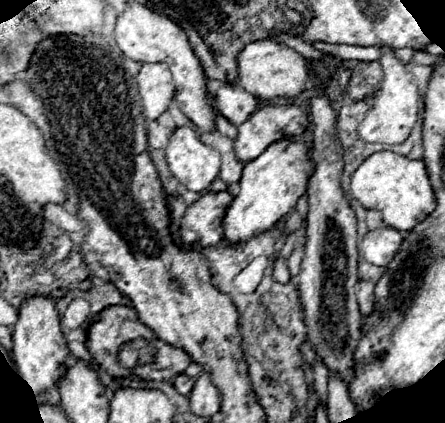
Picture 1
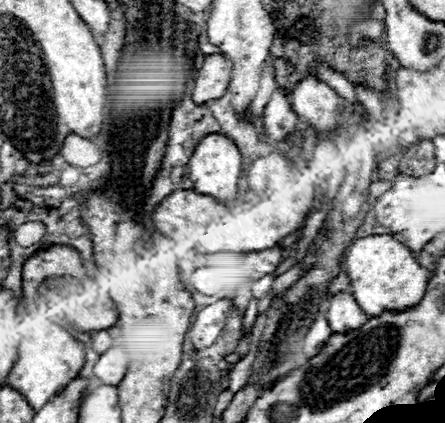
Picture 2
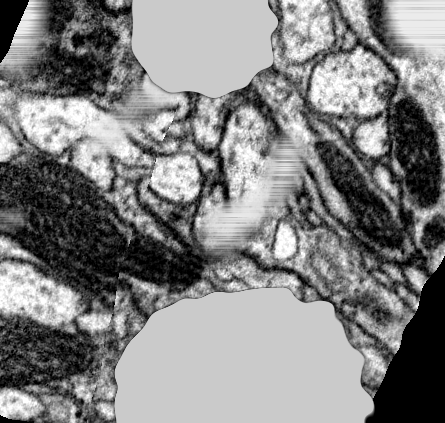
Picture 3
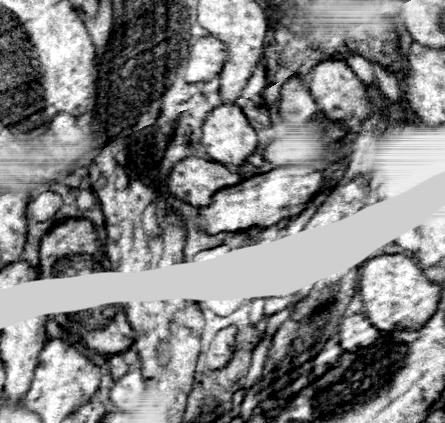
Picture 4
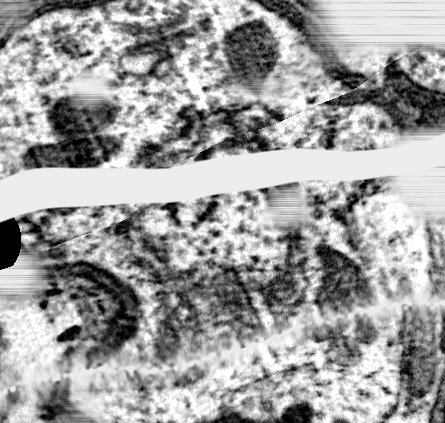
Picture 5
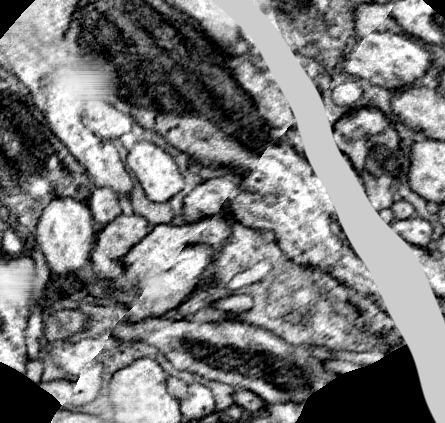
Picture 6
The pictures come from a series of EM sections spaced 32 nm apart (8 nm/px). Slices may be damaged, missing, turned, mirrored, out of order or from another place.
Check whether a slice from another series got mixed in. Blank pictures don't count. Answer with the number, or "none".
5

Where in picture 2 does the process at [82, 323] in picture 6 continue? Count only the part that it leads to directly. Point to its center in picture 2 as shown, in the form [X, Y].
[417, 162]

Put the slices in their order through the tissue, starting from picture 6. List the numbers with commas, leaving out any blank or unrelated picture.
6, 1, 3, 4, 2

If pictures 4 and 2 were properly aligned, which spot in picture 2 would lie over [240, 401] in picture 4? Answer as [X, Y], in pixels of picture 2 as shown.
[228, 377]

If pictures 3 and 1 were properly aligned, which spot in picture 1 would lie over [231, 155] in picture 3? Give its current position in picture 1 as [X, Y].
[253, 178]

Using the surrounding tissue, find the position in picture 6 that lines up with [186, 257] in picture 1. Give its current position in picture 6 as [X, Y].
[245, 207]

